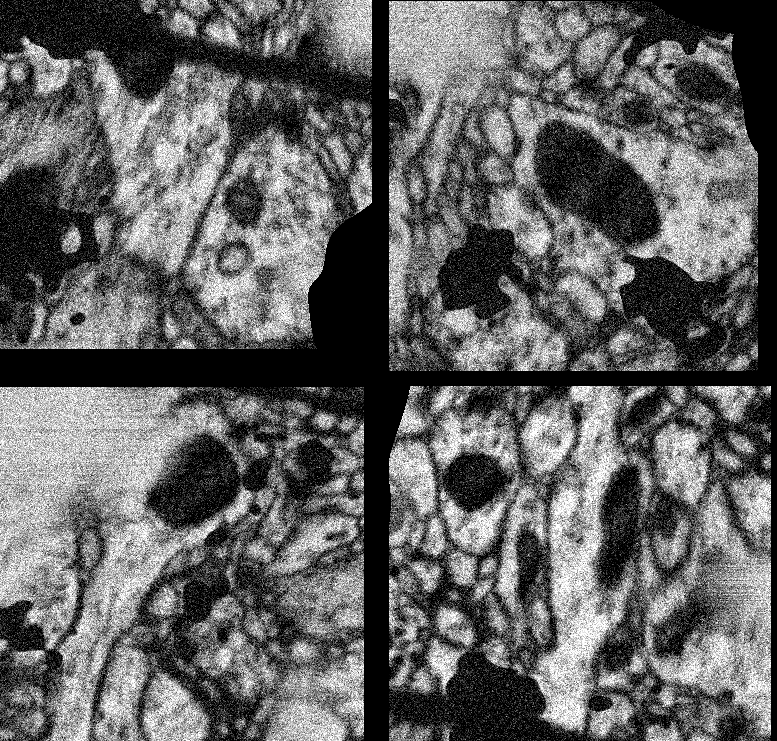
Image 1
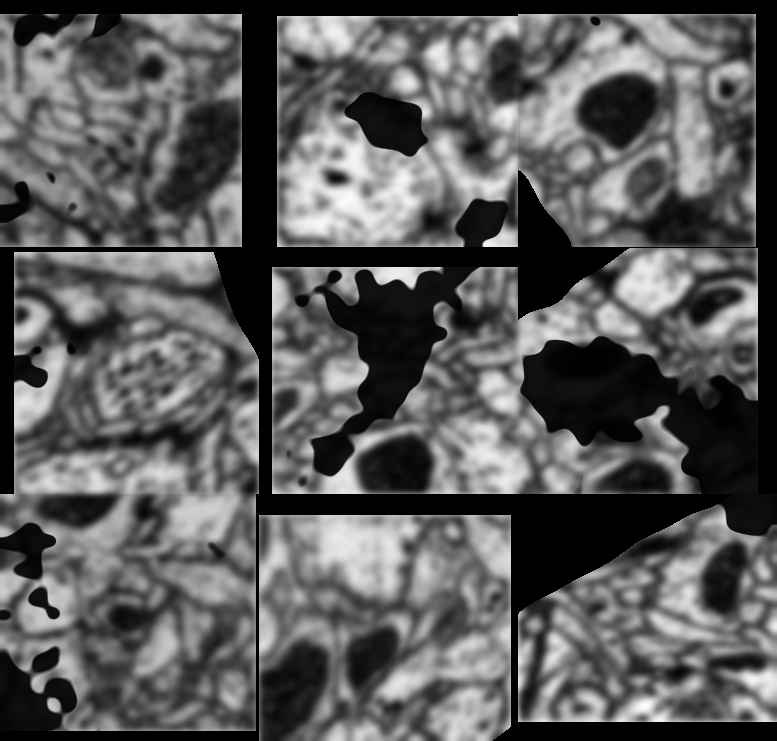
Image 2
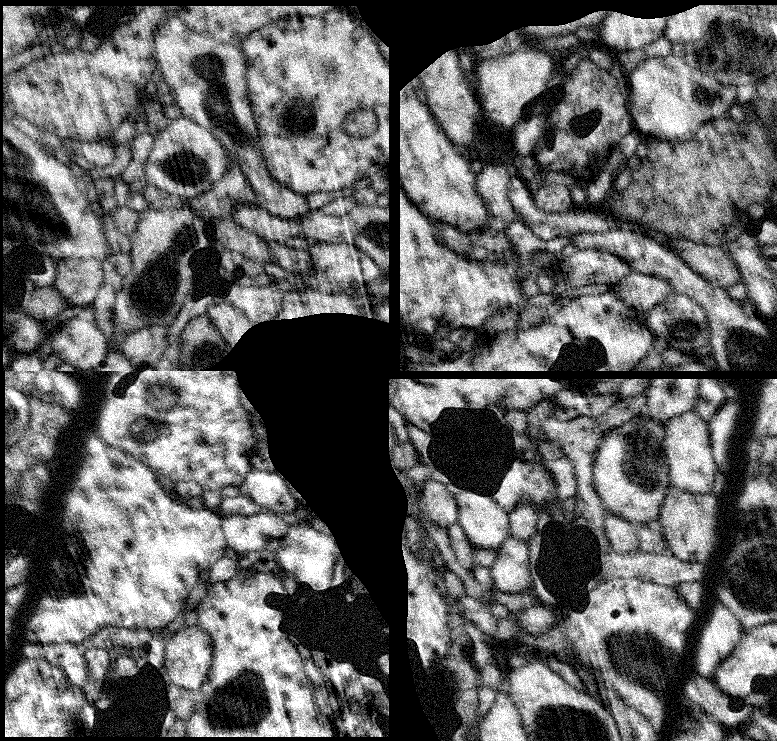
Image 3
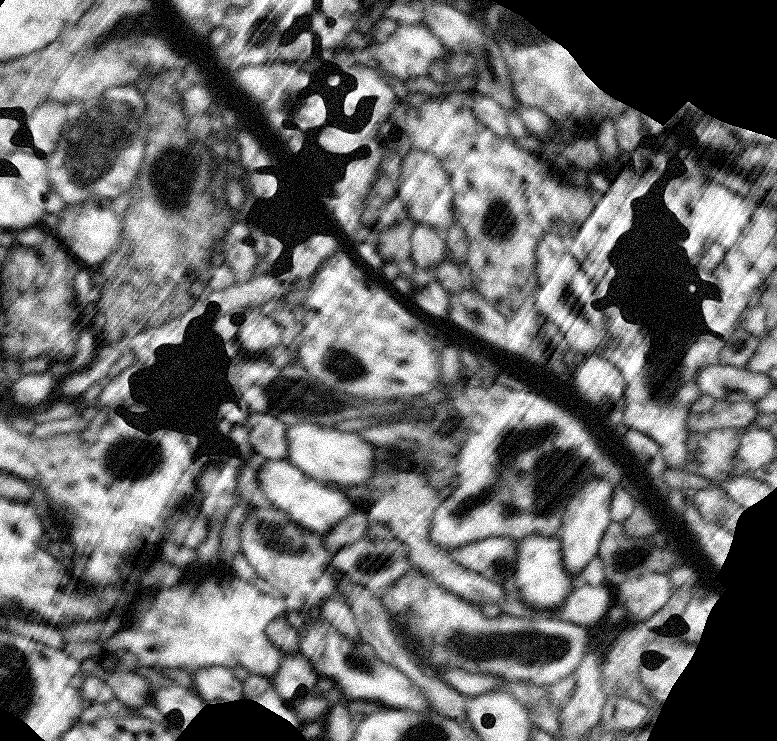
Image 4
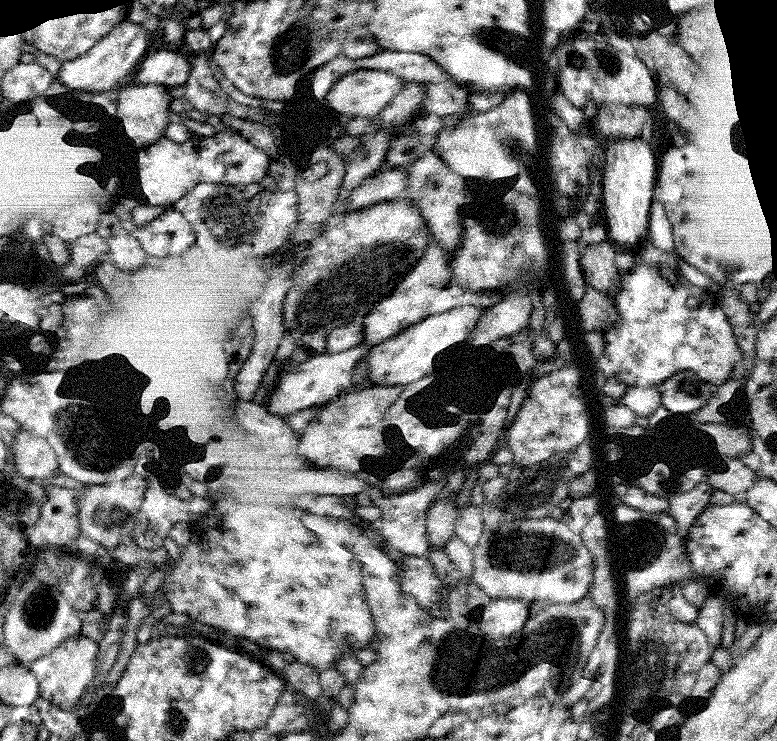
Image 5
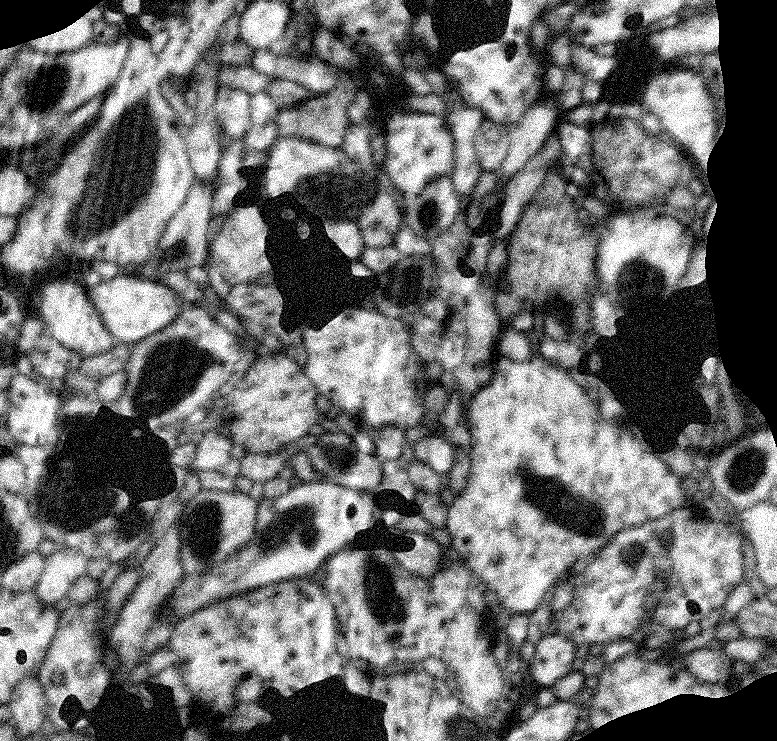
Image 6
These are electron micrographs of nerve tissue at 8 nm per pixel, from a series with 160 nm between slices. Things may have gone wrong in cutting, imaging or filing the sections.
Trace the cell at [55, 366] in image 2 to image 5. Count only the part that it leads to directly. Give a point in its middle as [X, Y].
[628, 180]

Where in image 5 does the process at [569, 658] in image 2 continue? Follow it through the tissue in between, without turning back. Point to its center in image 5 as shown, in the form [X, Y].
[161, 67]

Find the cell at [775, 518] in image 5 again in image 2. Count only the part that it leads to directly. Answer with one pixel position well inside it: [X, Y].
[500, 395]

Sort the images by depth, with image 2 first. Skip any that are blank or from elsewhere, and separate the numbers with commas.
2, 5, 6, 3, 4, 1

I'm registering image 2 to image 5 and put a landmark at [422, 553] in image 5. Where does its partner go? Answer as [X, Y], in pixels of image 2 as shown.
[439, 106]

